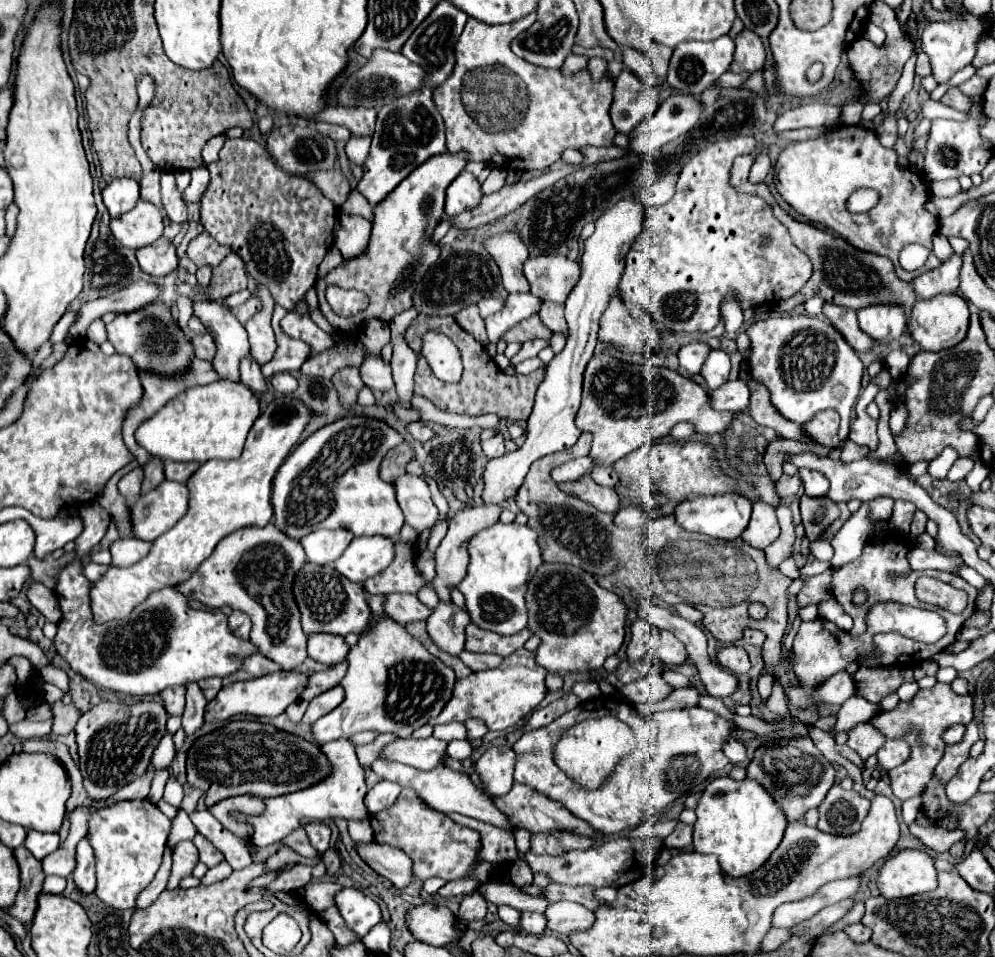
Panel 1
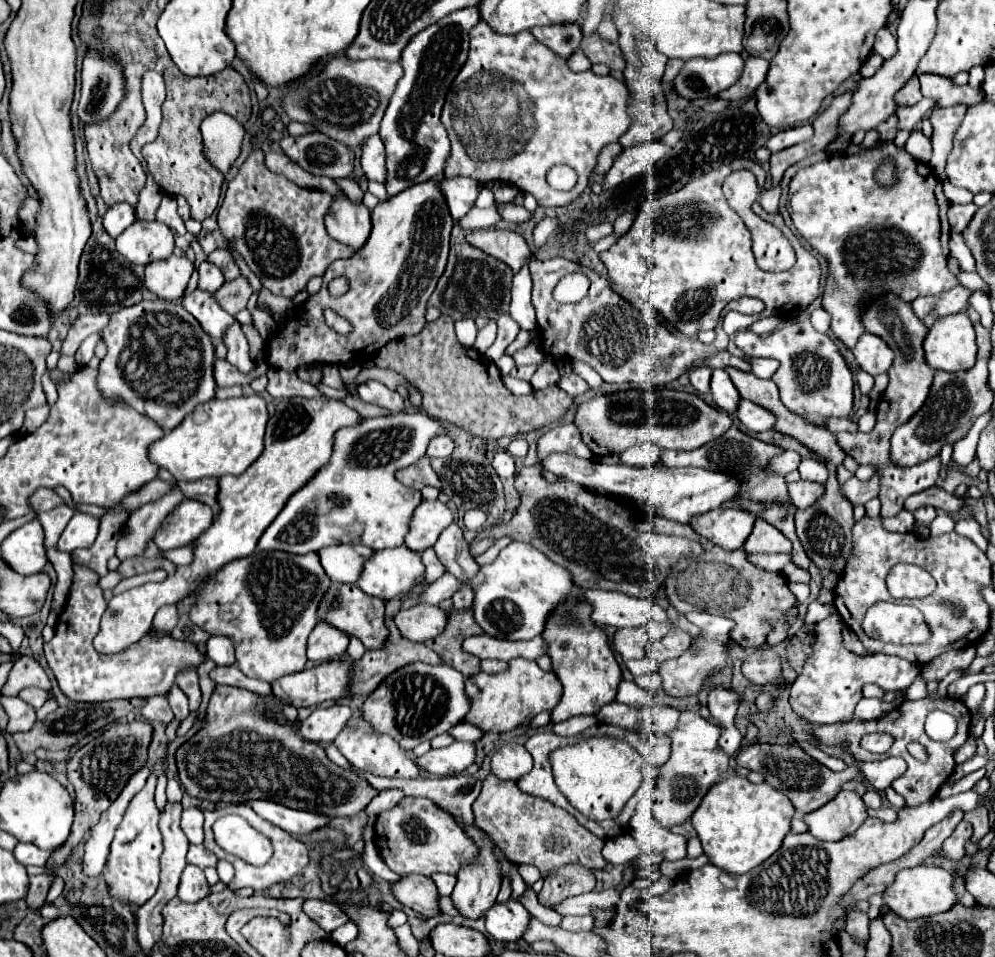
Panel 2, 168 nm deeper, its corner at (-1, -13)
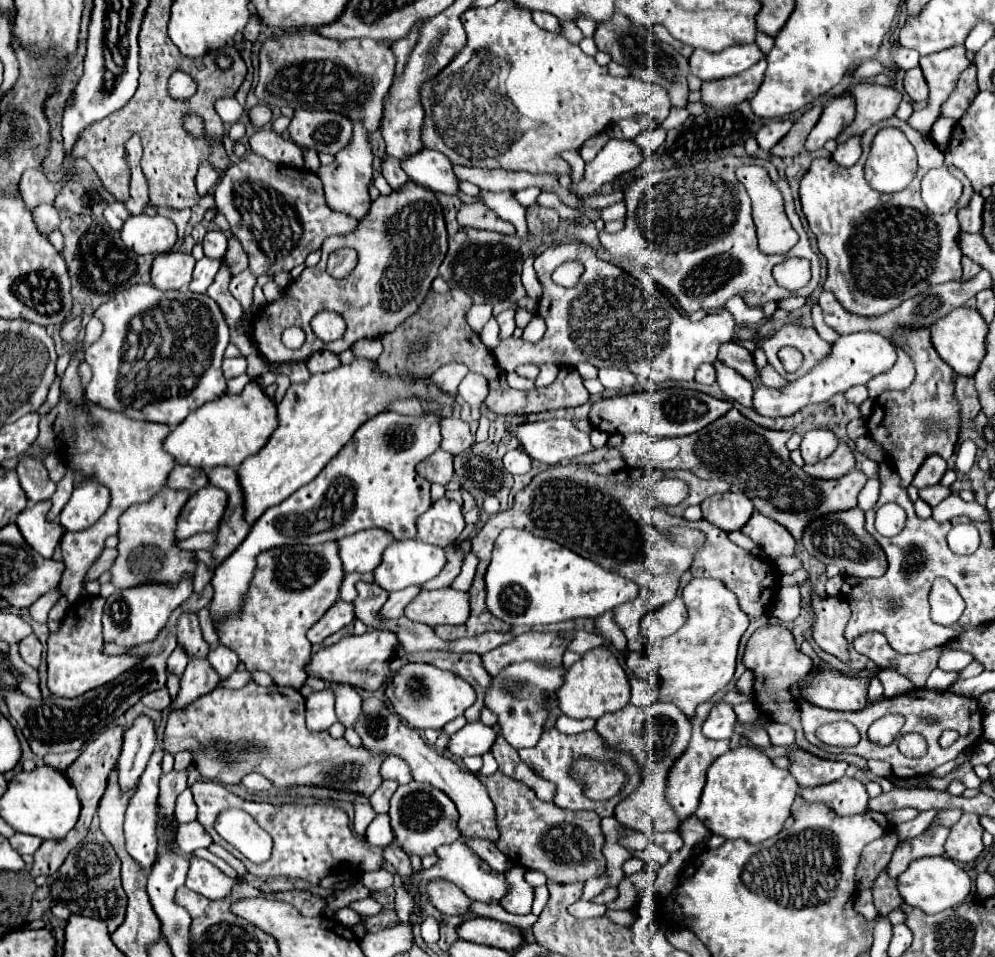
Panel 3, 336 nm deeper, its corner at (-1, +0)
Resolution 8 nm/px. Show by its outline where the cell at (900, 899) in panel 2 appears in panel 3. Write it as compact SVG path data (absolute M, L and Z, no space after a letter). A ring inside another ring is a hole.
M923 857L909 863L909 867L897 877L897 887L903 901L925 913L939 913L941 909L961 905L971 891L969 875L949 857Z

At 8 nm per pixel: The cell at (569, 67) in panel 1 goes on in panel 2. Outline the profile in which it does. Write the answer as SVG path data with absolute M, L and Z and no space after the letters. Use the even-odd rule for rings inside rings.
M581 50L572 54L569 57L567 64L569 68L571 68L571 70L573 70L574 72L587 71L590 70L592 67L591 62Z

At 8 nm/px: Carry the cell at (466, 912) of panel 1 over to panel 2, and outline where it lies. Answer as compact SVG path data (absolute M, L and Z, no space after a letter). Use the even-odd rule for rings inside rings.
M455 818L455 820L465 830L465 834L475 842L477 862L473 862L473 866L461 866L461 874L457 874L457 884L455 884L455 890L453 890L451 898L453 898L453 904L457 906L457 910L461 912L461 916L481 918L483 910L487 910L489 906L495 904L495 898L497 898L497 892L499 892L499 886L501 886L501 878L503 878L501 876L501 864L493 854L495 842L493 842L493 838L489 838L489 834L485 834L485 830L481 830L475 824L467 826L459 818Z

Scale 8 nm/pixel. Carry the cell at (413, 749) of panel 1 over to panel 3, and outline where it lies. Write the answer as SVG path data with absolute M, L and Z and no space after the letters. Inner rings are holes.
M477 721L477 723L467 723L455 735L451 735L447 749L451 755L457 757L483 755L485 751L491 749L493 741L495 741L495 731Z

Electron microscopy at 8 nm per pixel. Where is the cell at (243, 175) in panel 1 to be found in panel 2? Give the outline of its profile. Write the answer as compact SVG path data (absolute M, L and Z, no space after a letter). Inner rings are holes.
M253 150L229 182L217 222L227 242L245 258L263 286L277 296L293 298L307 286L309 278L323 276L331 262L355 254L349 246L329 238L323 224L327 204L327 192L305 190L273 174L263 164L263 152Z

